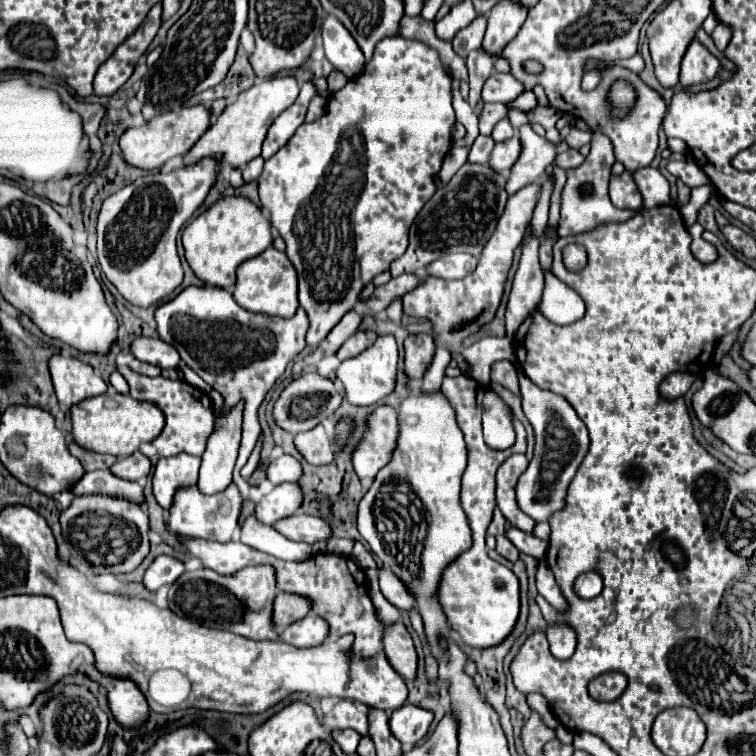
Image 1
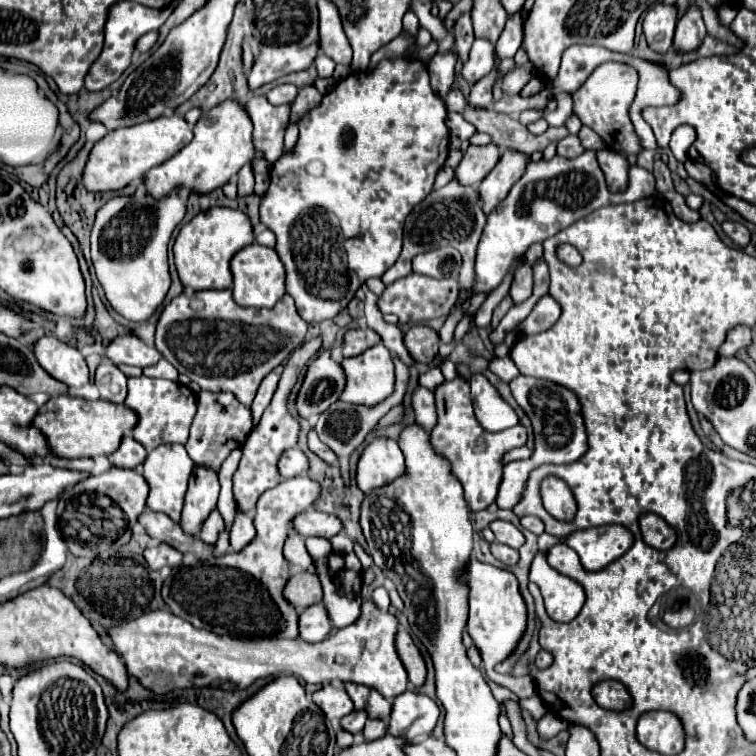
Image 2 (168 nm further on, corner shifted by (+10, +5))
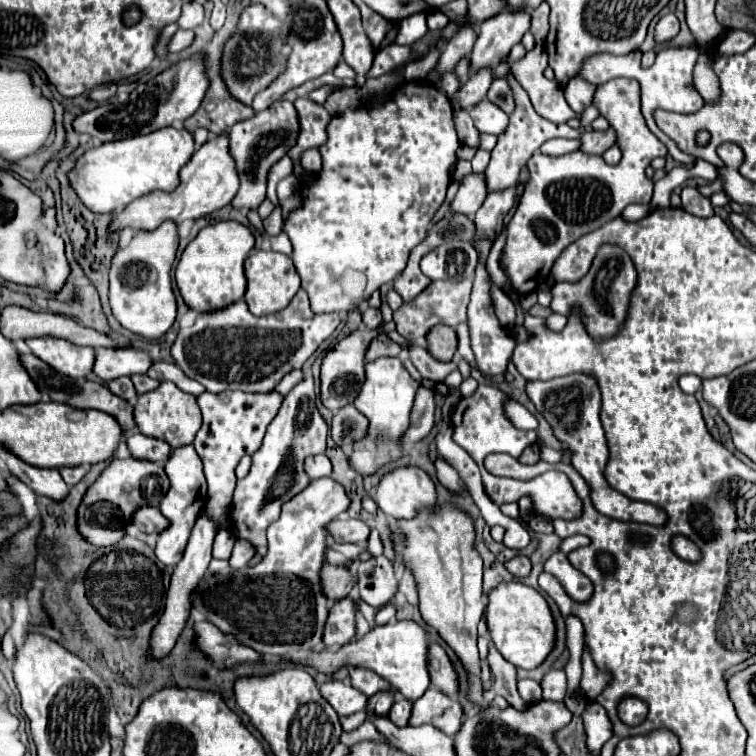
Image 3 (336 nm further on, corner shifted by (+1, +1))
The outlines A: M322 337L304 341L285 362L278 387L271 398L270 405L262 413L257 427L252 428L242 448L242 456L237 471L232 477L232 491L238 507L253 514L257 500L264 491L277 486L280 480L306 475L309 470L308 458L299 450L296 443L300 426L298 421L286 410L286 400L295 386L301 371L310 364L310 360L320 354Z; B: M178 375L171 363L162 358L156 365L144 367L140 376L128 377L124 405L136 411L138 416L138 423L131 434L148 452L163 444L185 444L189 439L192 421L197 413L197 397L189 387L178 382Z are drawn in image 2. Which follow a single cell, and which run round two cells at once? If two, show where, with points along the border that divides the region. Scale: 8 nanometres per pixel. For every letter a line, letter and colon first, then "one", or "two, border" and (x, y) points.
A: two, border (296, 446), (287, 448), (276, 461), (276, 468), (281, 478)
B: two, border (142, 374), (144, 373), (151, 377), (167, 378), (177, 382)

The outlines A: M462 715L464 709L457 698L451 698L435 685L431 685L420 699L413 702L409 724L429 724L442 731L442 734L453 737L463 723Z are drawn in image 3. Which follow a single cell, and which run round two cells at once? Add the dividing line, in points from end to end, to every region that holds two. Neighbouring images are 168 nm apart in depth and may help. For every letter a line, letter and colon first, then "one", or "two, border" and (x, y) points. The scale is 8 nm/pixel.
A: one

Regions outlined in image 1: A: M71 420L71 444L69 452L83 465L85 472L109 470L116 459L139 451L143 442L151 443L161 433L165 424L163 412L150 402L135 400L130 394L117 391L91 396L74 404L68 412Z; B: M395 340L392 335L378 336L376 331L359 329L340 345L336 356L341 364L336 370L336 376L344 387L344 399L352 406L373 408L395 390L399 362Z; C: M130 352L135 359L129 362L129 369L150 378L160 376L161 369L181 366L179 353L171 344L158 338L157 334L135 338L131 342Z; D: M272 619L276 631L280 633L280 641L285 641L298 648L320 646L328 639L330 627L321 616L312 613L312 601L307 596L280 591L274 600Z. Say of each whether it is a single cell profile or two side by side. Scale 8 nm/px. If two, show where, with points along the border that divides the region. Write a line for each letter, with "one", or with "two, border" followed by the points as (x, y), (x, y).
A: two, border (73, 441), (81, 447), (96, 453), (110, 454), (116, 458)
B: two, border (378, 336), (366, 349), (353, 357), (341, 361)
C: two, border (135, 359), (157, 365), (161, 368)
D: two, border (311, 613), (309, 612), (291, 623), (280, 633)

